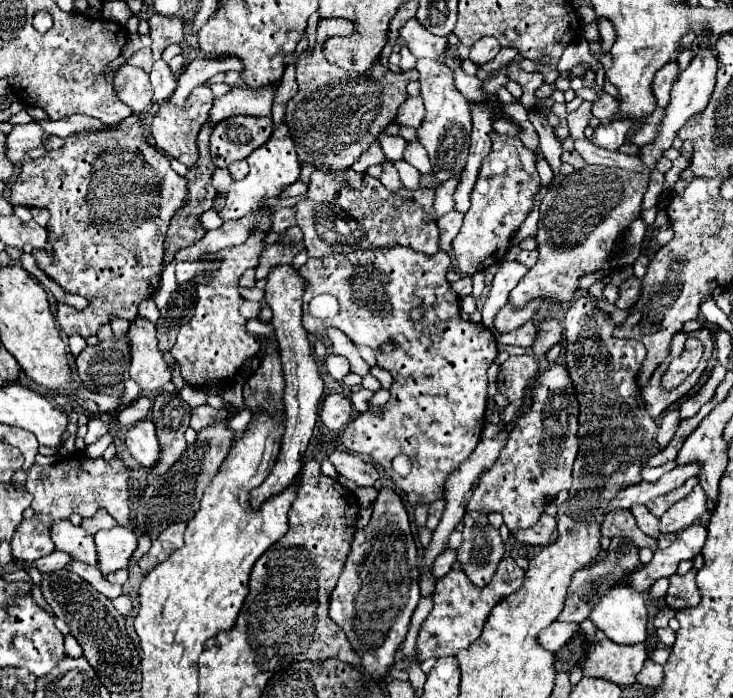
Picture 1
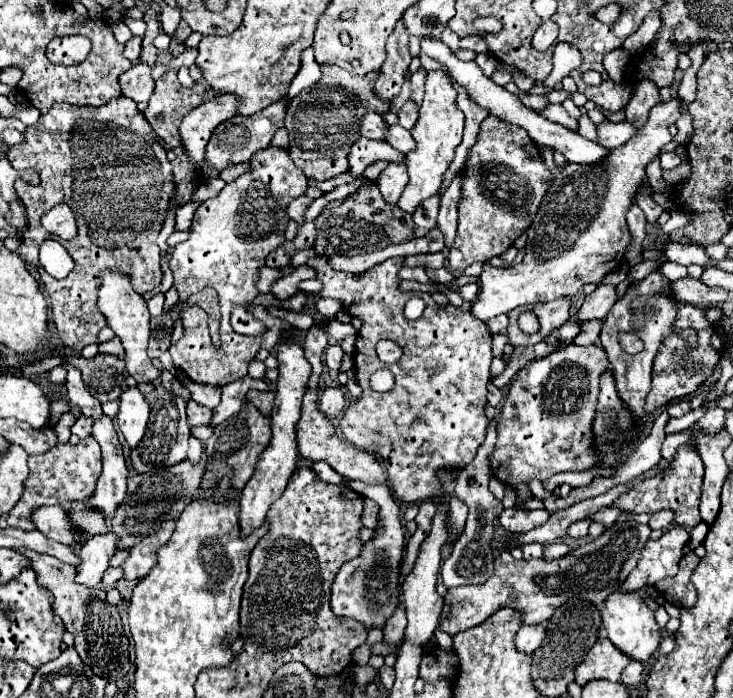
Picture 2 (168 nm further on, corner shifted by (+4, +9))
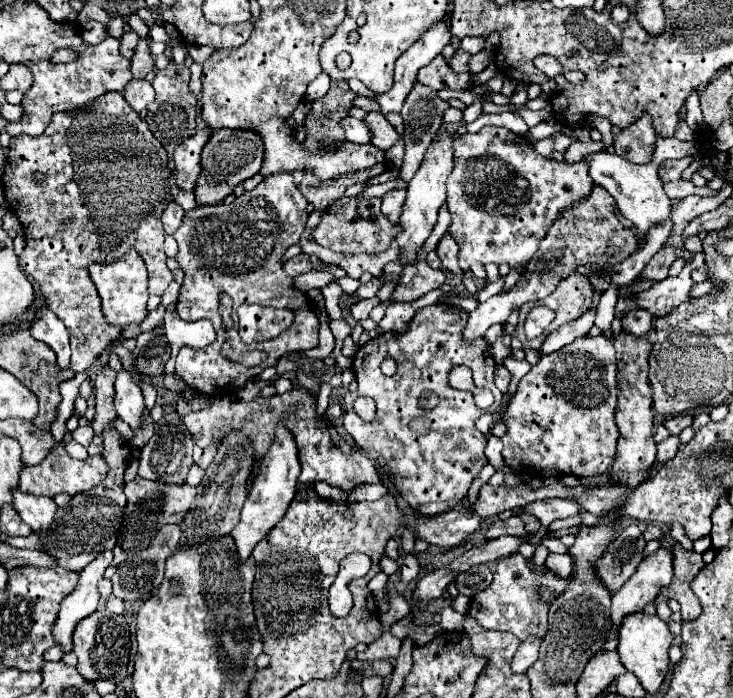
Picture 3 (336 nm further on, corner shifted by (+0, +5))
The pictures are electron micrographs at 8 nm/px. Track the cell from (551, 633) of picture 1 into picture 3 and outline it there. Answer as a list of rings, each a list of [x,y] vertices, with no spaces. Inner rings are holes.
[[[529,636],[527,640],[521,642],[521,646],[519,646],[519,650],[515,652],[513,662],[511,662],[513,672],[525,672],[525,670],[537,660],[539,644],[541,644],[541,638],[537,638],[537,636]]]

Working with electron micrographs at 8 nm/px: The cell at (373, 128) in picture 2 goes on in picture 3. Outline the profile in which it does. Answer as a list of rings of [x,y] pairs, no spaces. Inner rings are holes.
[[[347,118],[347,120],[343,120],[343,130],[345,130],[345,138],[349,142],[357,142],[357,144],[371,142],[371,132],[369,132],[367,124],[363,124],[363,120]]]

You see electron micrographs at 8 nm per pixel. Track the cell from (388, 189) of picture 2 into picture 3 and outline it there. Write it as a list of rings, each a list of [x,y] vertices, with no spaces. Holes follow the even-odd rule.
[[[395,188],[395,190],[389,190],[383,196],[381,210],[395,224],[399,222],[399,216],[401,216],[401,208],[403,208],[403,202],[405,202],[405,192],[407,192],[405,188]]]

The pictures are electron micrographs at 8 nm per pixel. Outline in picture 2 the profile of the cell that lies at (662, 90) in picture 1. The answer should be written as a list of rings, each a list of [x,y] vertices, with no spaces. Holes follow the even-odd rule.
[[[641,80],[635,86],[633,98],[625,108],[625,120],[631,122],[635,128],[641,128],[647,122],[649,110],[659,102],[659,90],[655,88],[655,84],[651,84],[651,80]]]

